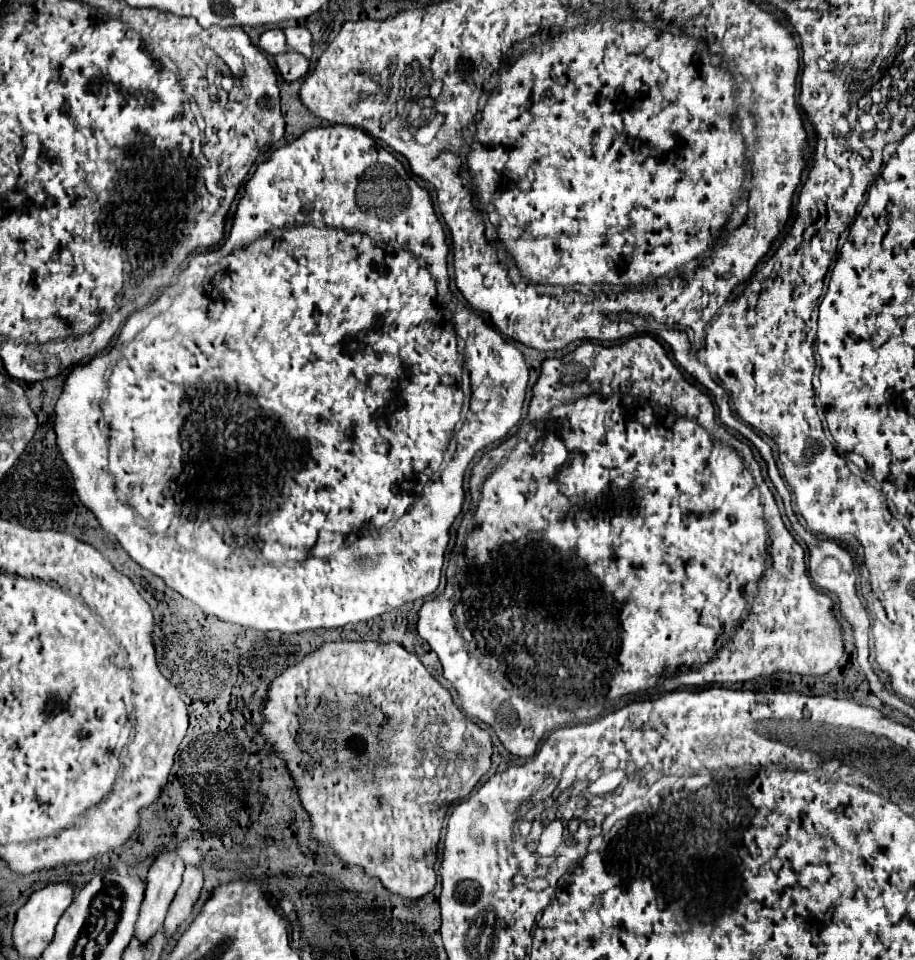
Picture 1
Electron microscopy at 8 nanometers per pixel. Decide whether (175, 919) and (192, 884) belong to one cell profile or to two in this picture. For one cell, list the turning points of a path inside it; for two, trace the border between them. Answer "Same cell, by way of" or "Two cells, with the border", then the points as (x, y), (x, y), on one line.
Same cell, by way of (183, 902)

